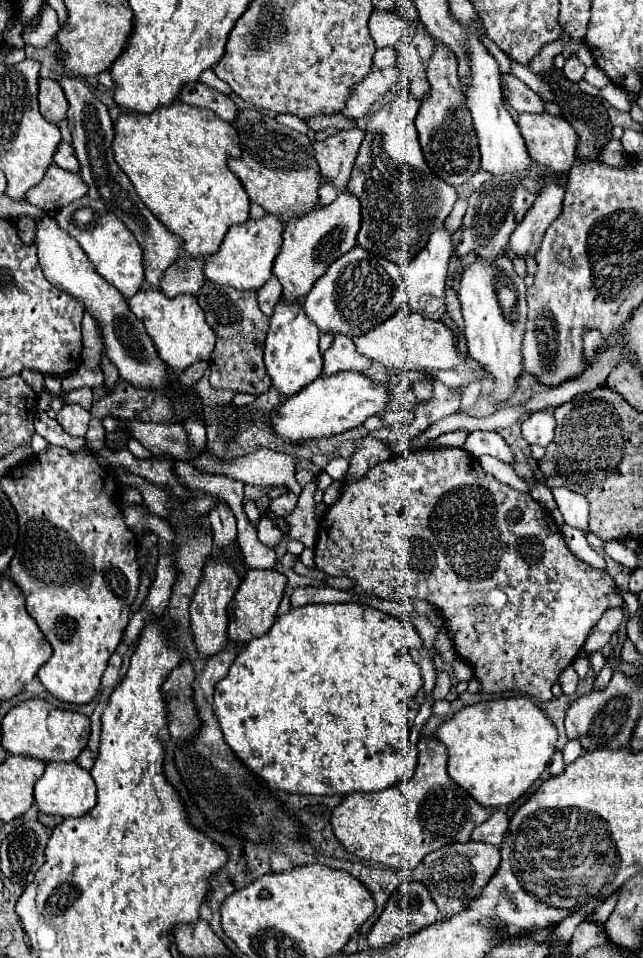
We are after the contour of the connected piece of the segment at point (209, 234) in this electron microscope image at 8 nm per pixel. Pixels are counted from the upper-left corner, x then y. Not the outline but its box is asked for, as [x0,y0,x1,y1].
[111,99,249,257]

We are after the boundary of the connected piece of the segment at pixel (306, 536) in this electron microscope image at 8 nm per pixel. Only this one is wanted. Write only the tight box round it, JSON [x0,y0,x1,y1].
[287,485,317,547]

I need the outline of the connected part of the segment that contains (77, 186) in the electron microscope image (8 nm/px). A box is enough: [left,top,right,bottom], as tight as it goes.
[27,165,87,213]

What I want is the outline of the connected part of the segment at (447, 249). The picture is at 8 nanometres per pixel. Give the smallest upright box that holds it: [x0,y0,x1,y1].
[405,225,455,321]

